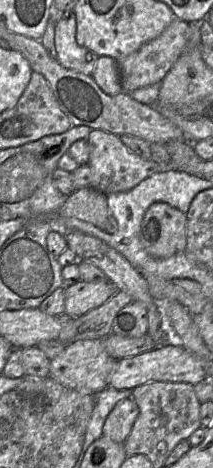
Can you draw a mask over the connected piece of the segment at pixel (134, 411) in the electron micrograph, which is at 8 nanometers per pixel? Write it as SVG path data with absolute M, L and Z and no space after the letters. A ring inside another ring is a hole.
M132 398L119 401L104 422L102 436L116 443L124 443L138 414L139 407Z

